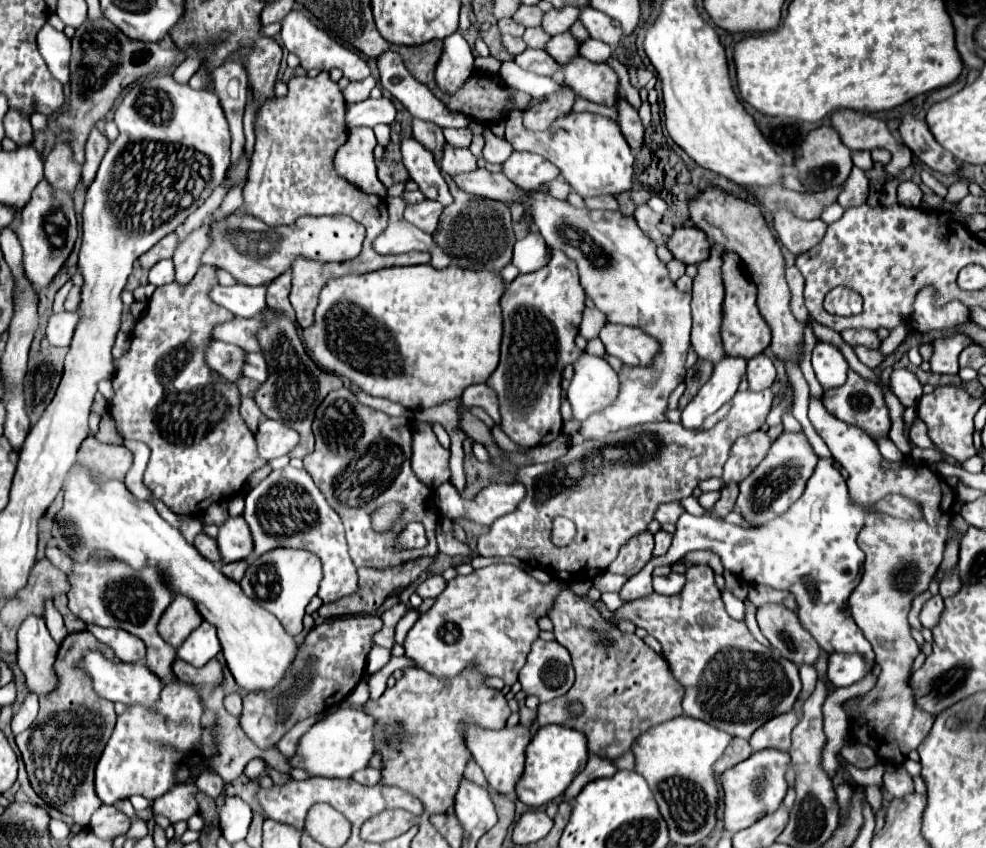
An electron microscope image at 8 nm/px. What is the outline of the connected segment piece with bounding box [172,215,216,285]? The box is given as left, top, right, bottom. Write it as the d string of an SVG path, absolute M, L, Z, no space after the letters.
M210 215L200 229L196 229L194 233L188 235L188 239L176 249L174 253L174 267L176 267L176 277L174 281L178 285L188 285L198 267L200 267L200 255L204 253L204 249L210 245L210 239L208 239L208 229L210 229L210 223L216 219L216 215Z

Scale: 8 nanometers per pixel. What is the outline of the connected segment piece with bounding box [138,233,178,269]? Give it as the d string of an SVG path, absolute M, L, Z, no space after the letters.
M170 233L166 235L164 239L160 239L148 253L144 253L138 261L142 265L142 269L150 269L154 263L158 263L160 259L170 259L174 249L178 245L178 235L176 233Z

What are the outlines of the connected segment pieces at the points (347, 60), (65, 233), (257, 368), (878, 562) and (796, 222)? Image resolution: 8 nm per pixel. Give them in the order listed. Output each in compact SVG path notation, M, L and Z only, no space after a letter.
M290 11L284 19L282 19L282 31L280 31L280 41L282 45L294 53L300 59L300 67L304 67L306 71L310 69L318 69L318 71L330 71L334 67L342 69L342 73L350 79L350 81L360 81L364 77L370 75L370 67L368 63L356 53L350 51L348 47L336 43L326 31L318 29L302 11Z
M40 181L32 191L32 199L22 207L20 223L14 229L14 233L24 251L22 269L26 279L36 289L48 287L52 279L58 275L58 271L64 267L78 237L72 197L64 197L64 193L56 193L46 181Z
M246 353L244 357L244 365L242 365L242 375L250 377L254 381L264 381L266 377L266 361L262 357L262 353Z
M820 399L810 401L808 417L816 433L828 445L832 457L850 473L846 483L856 501L862 501L862 505L874 505L874 501L886 493L904 493L916 497L924 513L922 521L868 517L868 525L858 537L858 545L866 553L864 575L848 599L850 615L870 641L876 651L876 663L882 667L878 683L858 703L860 717L852 721L850 731L856 741L874 747L878 759L902 763L908 751L916 749L934 725L934 717L920 713L920 709L912 705L912 691L908 689L908 673L920 653L918 643L912 637L908 613L912 599L928 589L936 569L940 567L946 543L956 537L956 529L950 523L950 507L956 493L928 465L910 463L900 469L884 469L884 457L880 455L876 441L860 427L834 419Z
M784 209L774 215L774 229L778 233L778 239L794 255L802 255L818 245L826 233L826 227L828 225L820 219L804 221Z

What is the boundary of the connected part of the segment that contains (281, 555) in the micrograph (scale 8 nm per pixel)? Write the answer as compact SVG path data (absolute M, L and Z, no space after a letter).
M276 549L276 553L264 553L264 557L254 559L254 563L246 569L244 579L240 581L242 591L256 599L260 607L274 613L284 629L292 635L302 633L302 619L304 609L310 603L310 599L318 591L318 583L322 577L320 559L312 553L304 553L300 549Z

